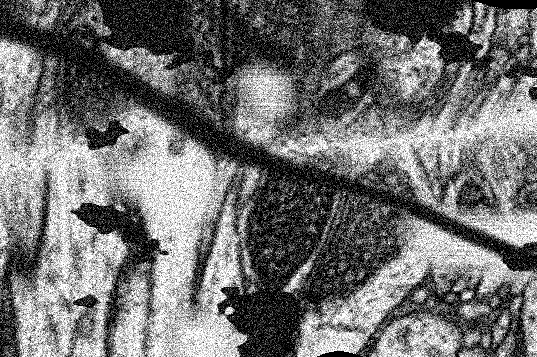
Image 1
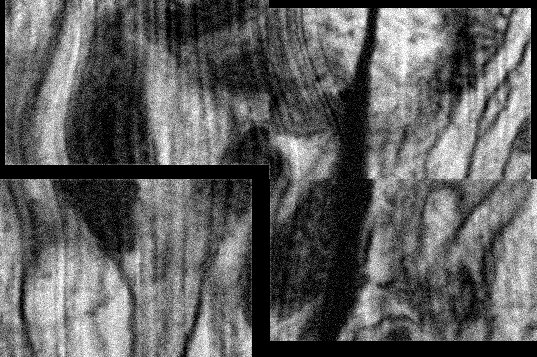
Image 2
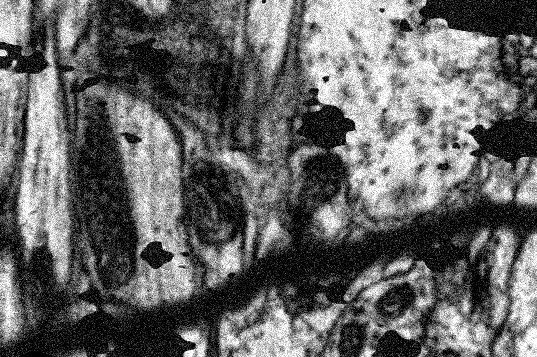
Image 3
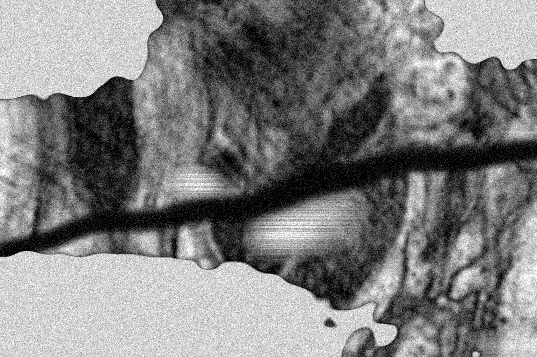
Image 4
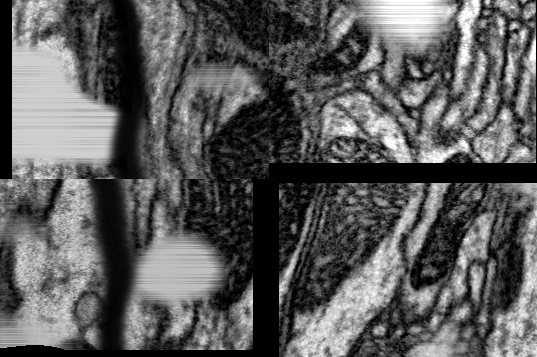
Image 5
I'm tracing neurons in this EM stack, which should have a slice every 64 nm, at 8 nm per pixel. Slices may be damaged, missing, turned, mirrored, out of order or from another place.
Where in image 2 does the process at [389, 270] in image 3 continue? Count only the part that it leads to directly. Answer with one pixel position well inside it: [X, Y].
[382, 266]

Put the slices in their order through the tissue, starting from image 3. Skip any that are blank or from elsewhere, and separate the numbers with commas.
3, 2, 4, 1, 5

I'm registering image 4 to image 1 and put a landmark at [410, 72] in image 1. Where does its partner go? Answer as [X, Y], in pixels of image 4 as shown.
[431, 75]

